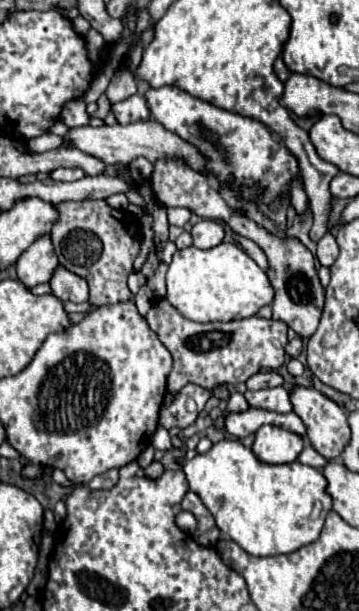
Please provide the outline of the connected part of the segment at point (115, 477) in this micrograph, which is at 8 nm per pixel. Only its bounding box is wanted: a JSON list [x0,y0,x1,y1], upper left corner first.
[89,470,119,490]

